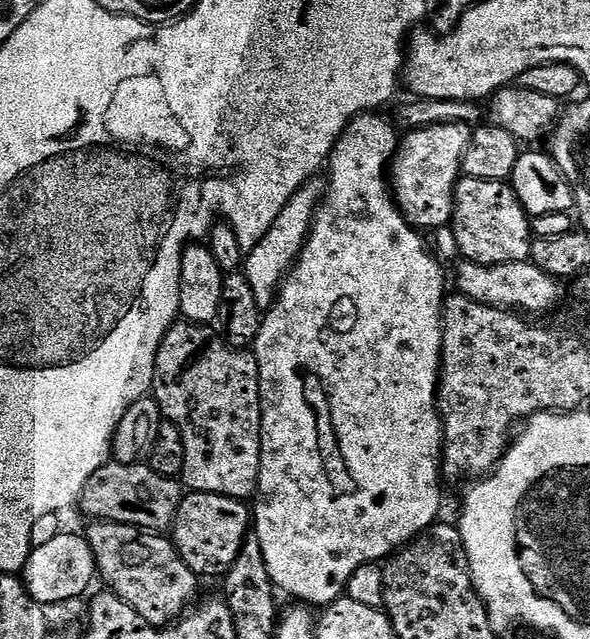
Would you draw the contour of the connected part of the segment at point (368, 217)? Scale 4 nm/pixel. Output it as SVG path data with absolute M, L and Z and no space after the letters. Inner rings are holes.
M378 112L359 114L346 125L342 137L334 145L328 163L330 179L325 179L325 193L314 212L310 234L298 253L298 261L282 279L274 302L265 311L252 345L254 359L258 361L258 383L262 397L262 451L256 501L252 506L252 534L260 540L260 548L264 548L264 564L268 564L268 576L274 581L275 587L311 608L325 608L343 597L348 580L356 568L369 562L381 563L387 556L401 550L406 543L413 542L439 521L438 513L442 510L444 467L442 418L438 414L438 380L442 369L442 307L448 289L442 266L430 255L422 239L425 237L406 221L394 203L388 181L388 164L394 161L394 153L398 150L400 130L393 121L390 123L380 115Z

